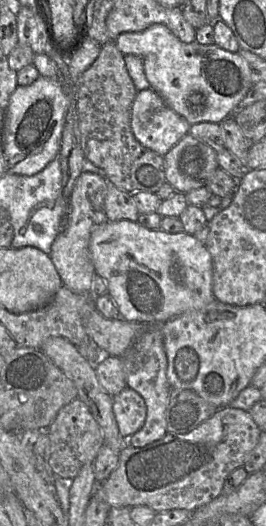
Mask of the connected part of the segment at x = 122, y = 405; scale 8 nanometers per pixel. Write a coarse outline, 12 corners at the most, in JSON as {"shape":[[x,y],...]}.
{"shape":[[129,386],[113,397],[124,440],[146,419],[143,397]]}

